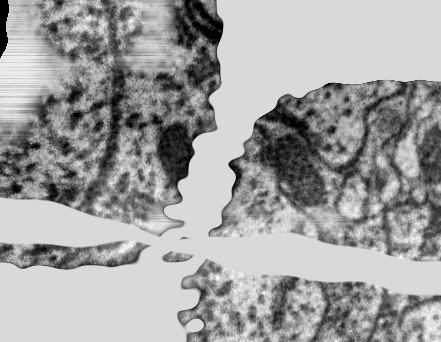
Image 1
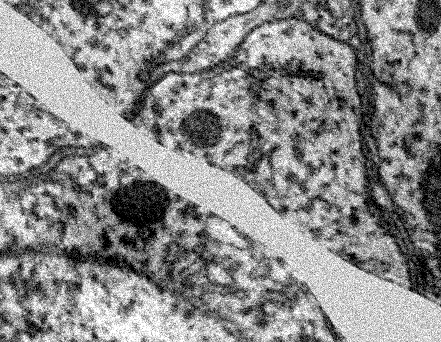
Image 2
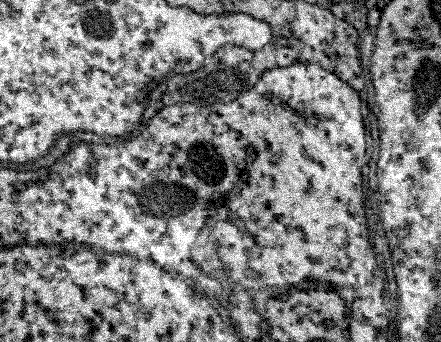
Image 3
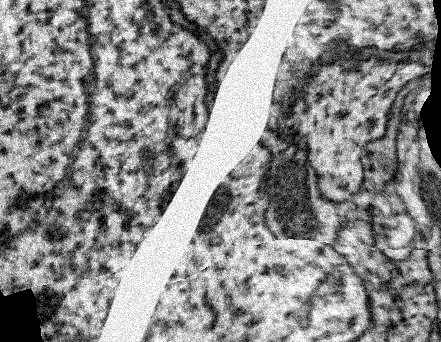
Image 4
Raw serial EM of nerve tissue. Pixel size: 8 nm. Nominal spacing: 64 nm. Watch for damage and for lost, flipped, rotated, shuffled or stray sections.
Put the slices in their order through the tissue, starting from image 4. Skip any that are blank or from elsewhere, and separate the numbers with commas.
4, 1, 3, 2

